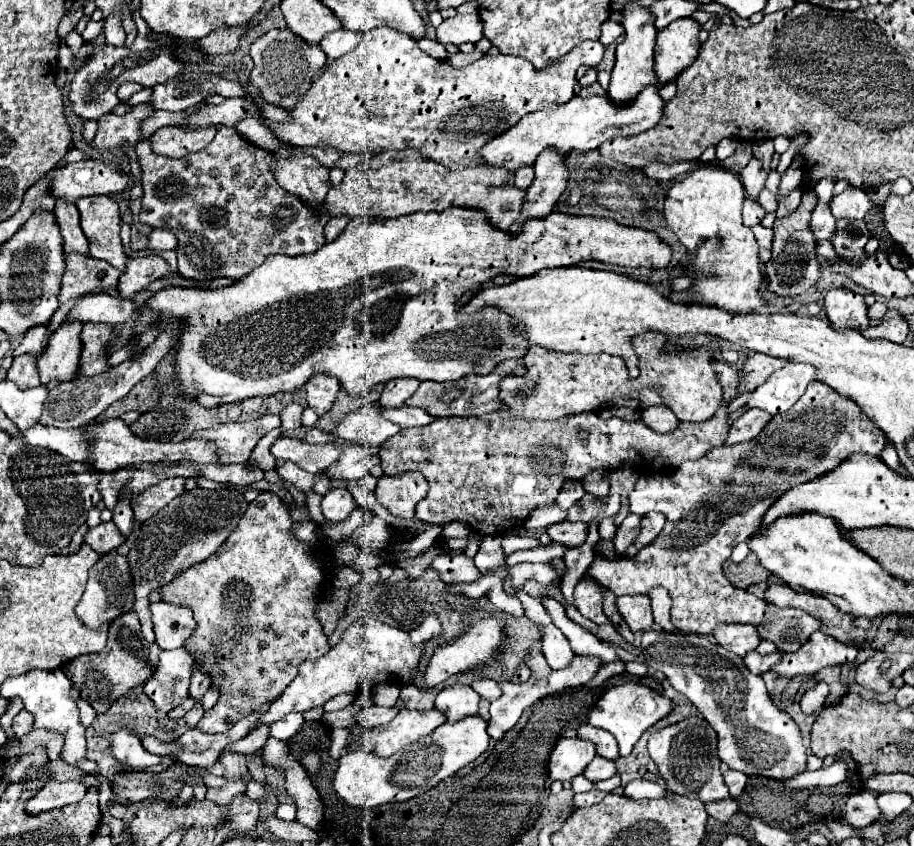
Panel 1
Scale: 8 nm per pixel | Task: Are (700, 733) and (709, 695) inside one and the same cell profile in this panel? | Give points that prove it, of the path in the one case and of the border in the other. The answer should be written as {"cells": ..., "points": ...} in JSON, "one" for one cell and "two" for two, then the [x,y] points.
{"cells":"two","points":[[702,718],[704,718],[708,722],[708,725],[710,725],[710,727],[717,733],[718,755],[722,761]]}

